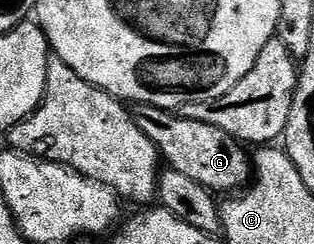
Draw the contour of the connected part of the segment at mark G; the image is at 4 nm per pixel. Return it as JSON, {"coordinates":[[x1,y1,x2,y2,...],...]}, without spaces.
{"coordinates":[[132,104,130,111,138,128,160,151,167,167,178,170,178,174,194,178,194,182,206,186,213,194,235,193,253,179,254,164,249,149,241,141,226,134,226,130,218,130,218,126,210,126,206,122,182,118,175,111,149,104]]}

